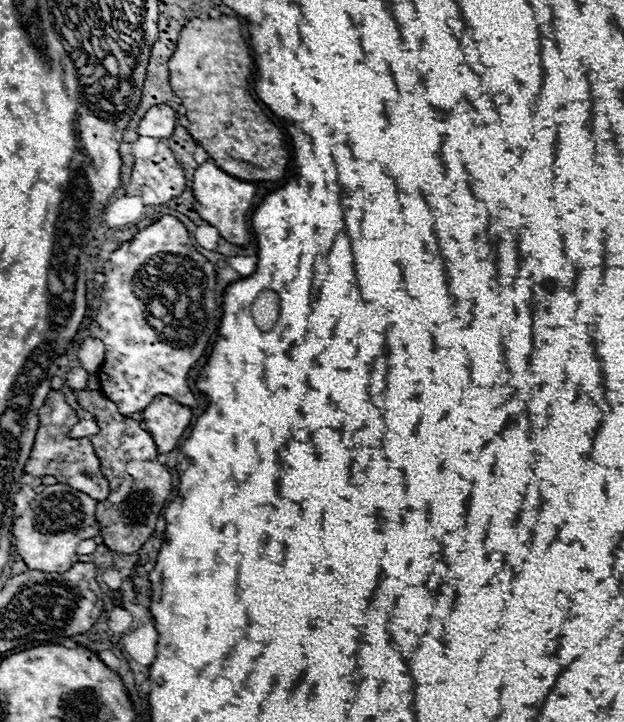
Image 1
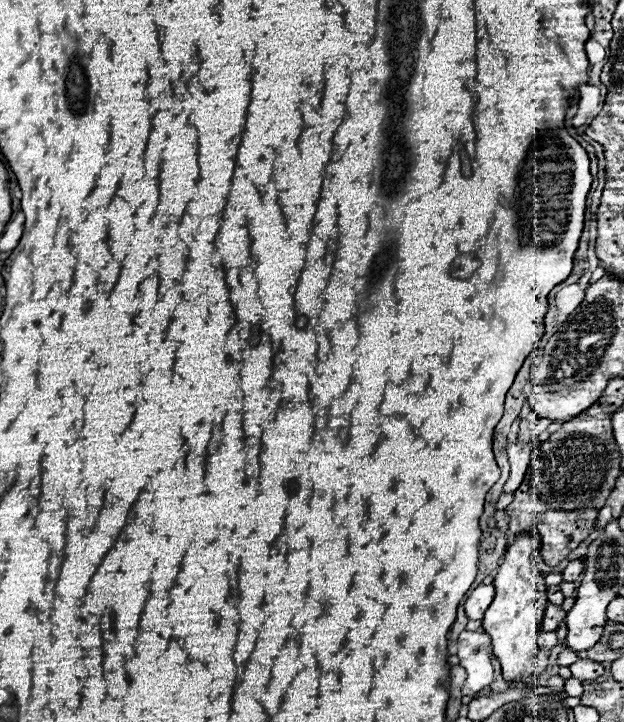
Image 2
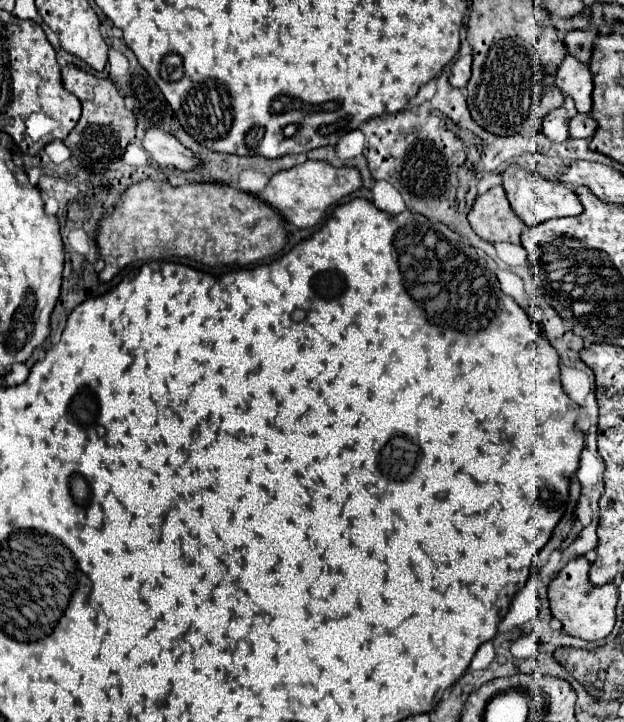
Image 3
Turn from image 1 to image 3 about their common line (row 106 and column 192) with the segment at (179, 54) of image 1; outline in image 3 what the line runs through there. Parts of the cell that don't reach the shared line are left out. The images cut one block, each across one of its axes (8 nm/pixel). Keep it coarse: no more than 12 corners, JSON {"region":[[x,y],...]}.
{"region":[[136,182],[98,224],[110,282],[136,260],[248,266],[286,224],[214,182]]}

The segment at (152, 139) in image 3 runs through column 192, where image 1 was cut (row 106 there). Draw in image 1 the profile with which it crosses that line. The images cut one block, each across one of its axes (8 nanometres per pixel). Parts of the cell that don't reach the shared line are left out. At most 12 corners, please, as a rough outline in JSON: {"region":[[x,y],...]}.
{"region":[[152,106],[140,122],[138,134],[170,138],[176,112],[170,106]]}

